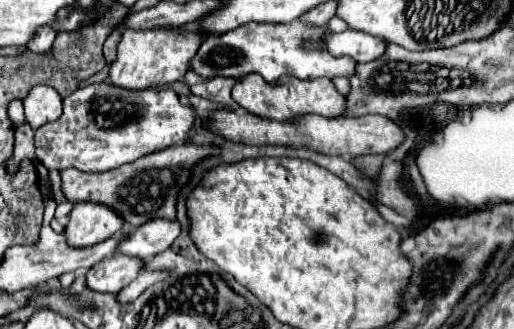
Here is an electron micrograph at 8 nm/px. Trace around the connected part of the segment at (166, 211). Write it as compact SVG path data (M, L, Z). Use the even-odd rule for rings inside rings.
M181 144L173 146L169 150L161 150L157 154L149 154L145 158L139 158L137 162L129 162L125 166L101 172L101 174L81 174L75 168L63 170L63 192L69 198L69 202L77 204L83 200L91 202L101 202L111 208L125 220L127 226L141 226L147 220L153 218L165 218L165 220L175 220L175 204L181 188L189 182L191 170L195 164L209 156L219 156L221 150L211 144Z

